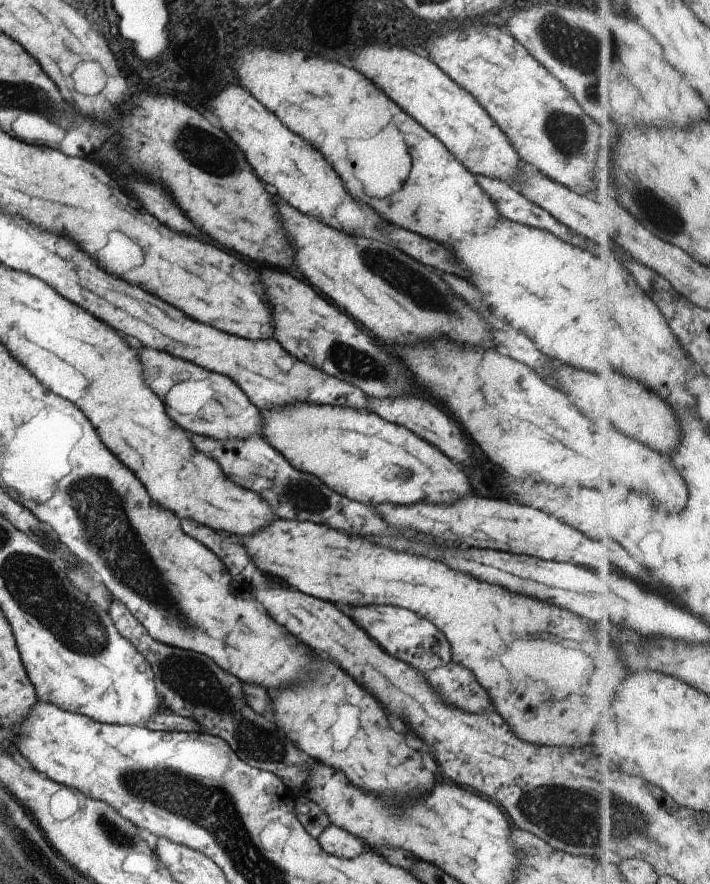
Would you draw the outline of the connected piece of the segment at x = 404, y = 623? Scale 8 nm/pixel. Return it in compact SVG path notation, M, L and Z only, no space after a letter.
M354 605L350 607L352 620L374 639L391 657L411 664L423 673L451 661L450 644L433 622L422 618L418 613L394 605Z

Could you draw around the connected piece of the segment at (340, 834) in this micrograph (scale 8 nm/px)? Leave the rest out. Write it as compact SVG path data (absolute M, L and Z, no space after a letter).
M336 825L326 827L317 841L327 853L341 859L357 857L364 850L359 838Z

